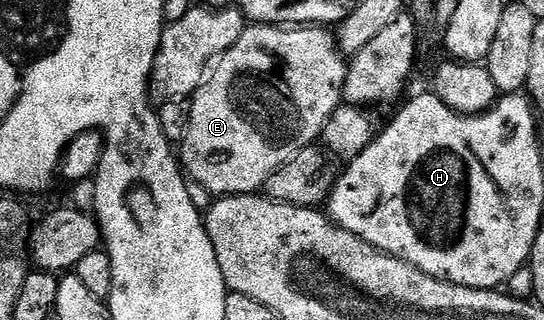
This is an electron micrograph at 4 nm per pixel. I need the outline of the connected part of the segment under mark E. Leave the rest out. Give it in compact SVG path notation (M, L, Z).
M252 25L244 30L242 37L215 64L214 70L204 80L204 84L196 90L190 99L190 129L179 148L178 155L182 160L183 170L193 184L201 183L212 197L226 195L250 195L259 192L286 161L290 161L302 149L313 146L323 136L324 126L334 112L342 106L342 92L348 73L348 63L340 54L336 36L331 30L320 25L301 25L299 27L269 27L267 25Z

